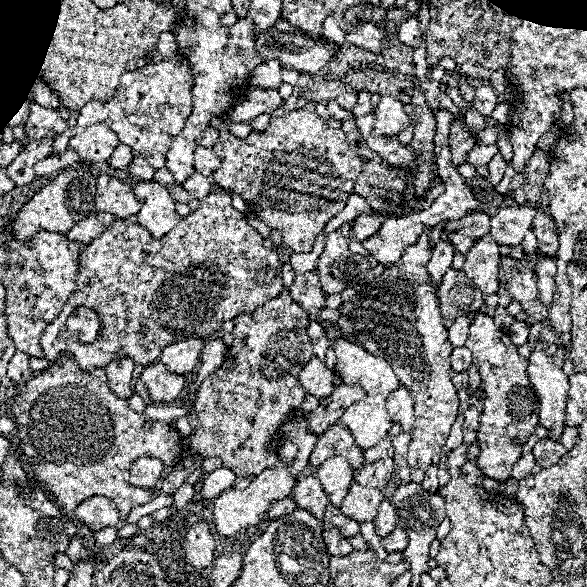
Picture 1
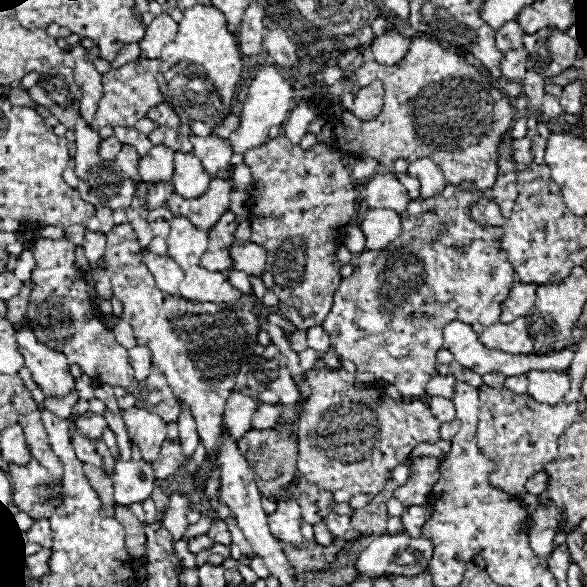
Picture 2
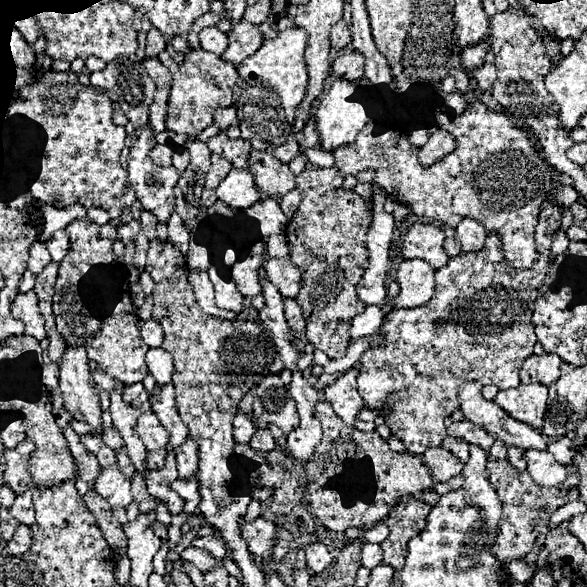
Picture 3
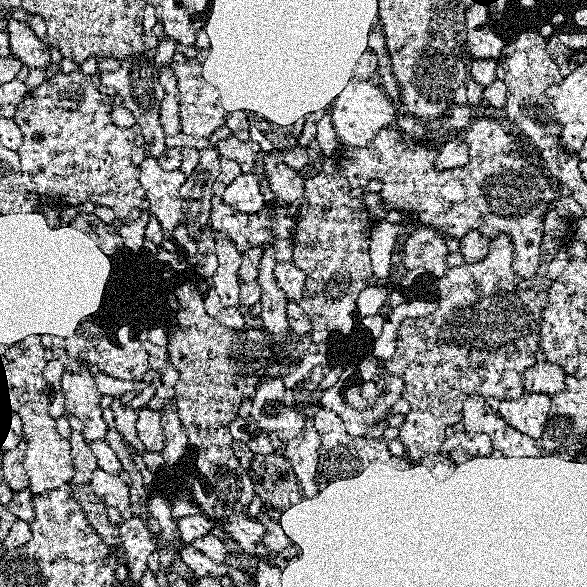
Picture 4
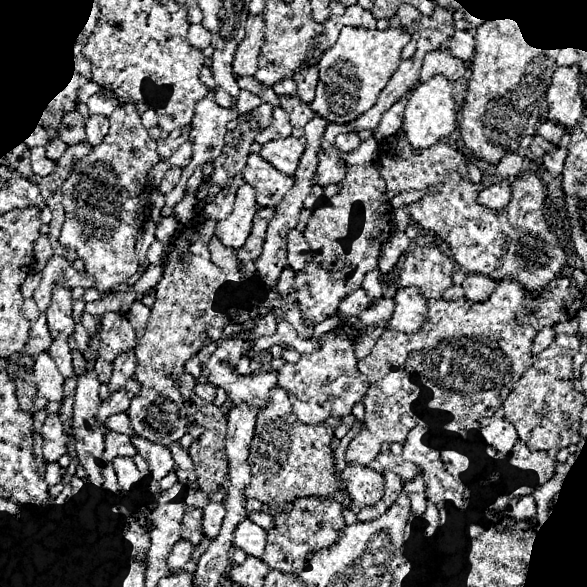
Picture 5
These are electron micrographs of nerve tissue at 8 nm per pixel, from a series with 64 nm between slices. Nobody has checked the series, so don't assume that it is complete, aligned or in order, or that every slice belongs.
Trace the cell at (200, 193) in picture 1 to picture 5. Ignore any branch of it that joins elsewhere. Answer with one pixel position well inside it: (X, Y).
(394, 486)

